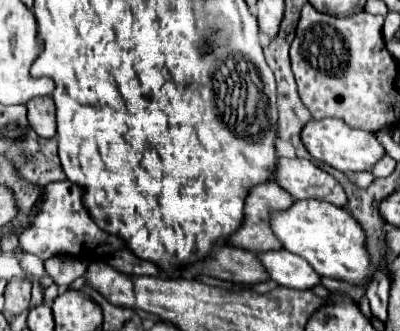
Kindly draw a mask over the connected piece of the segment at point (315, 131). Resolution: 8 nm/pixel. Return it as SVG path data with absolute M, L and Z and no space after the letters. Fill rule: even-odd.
M338 118L310 120L310 124L306 124L302 128L300 136L302 136L302 142L312 158L316 158L316 160L320 160L344 174L368 170L372 164L376 164L384 156L384 148L380 146L380 142L374 138L372 132L350 128Z

